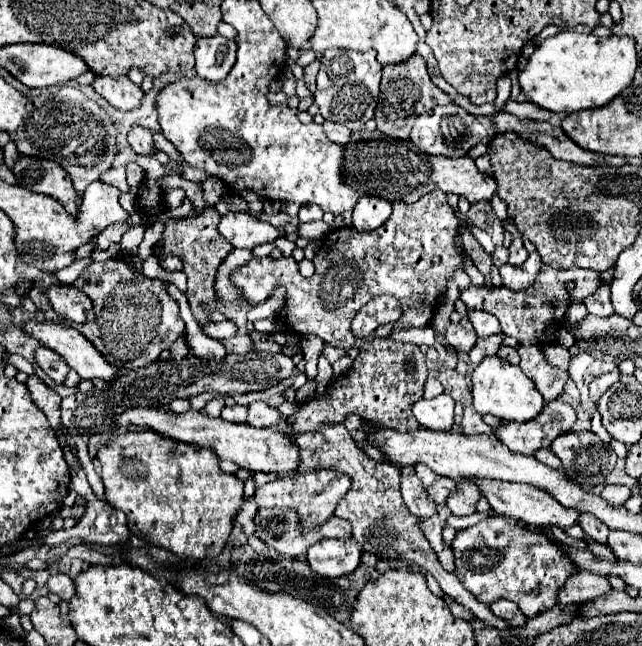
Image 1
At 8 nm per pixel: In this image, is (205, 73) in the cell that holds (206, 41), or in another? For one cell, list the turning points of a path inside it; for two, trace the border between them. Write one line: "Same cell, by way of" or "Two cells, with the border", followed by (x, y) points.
Same cell, by way of (202, 57)

